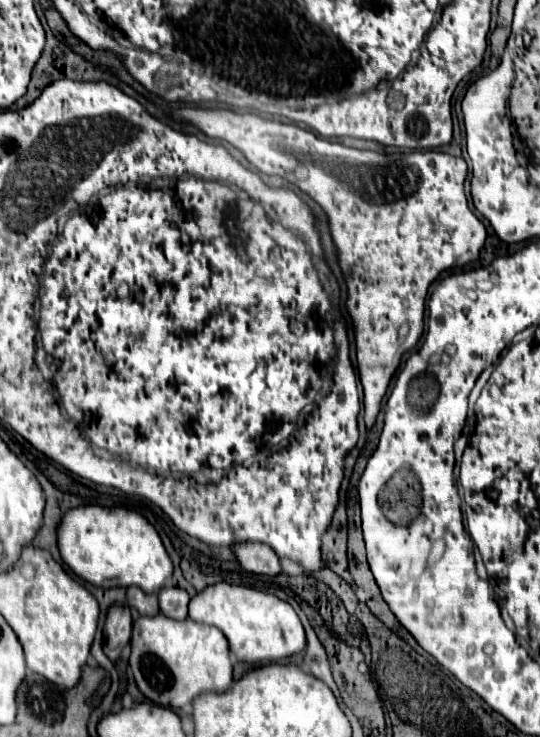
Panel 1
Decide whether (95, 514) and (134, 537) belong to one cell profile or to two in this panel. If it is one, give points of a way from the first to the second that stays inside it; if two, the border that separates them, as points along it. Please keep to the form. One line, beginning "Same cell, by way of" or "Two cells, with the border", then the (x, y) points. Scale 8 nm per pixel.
Same cell, by way of (125, 537)

